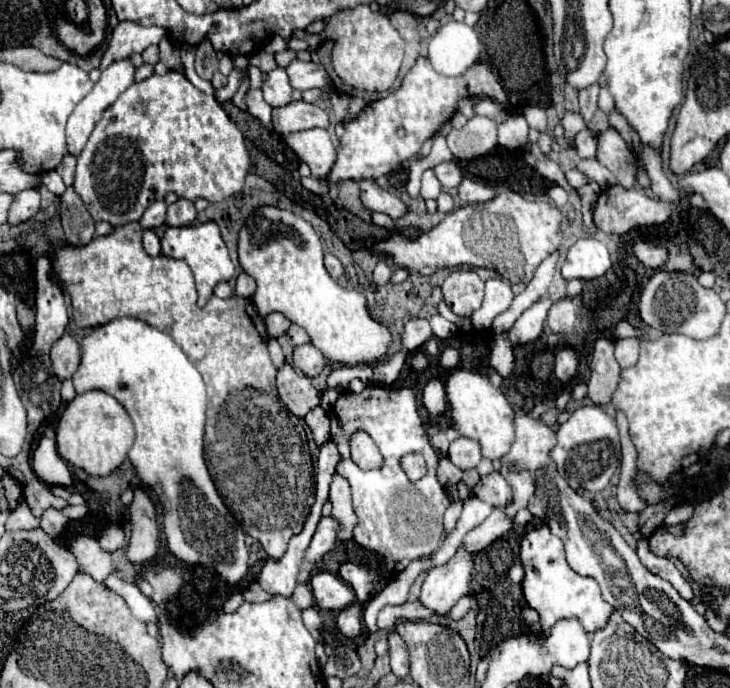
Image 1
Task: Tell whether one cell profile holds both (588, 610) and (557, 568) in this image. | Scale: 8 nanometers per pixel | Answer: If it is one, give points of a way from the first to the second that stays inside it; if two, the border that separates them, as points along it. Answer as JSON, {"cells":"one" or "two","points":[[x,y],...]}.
{"cells":"one","points":[[579,604]]}

